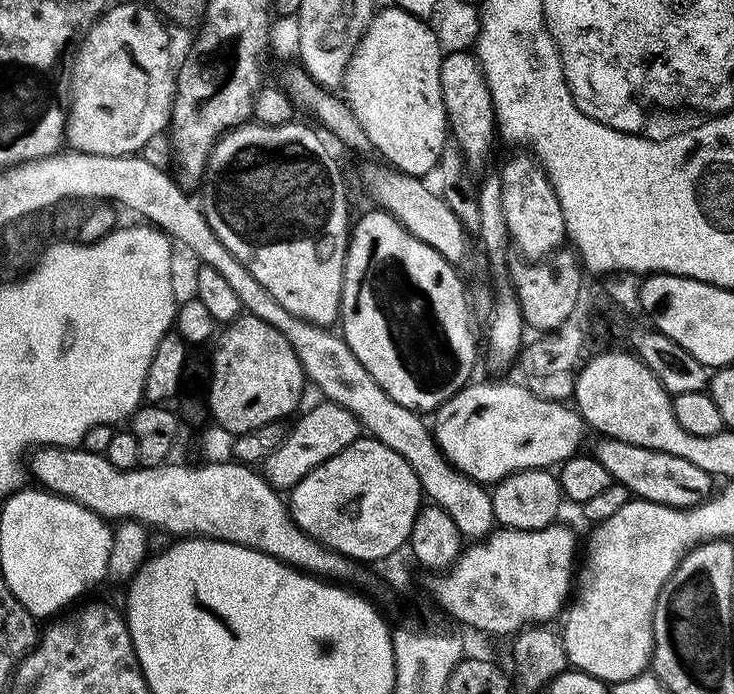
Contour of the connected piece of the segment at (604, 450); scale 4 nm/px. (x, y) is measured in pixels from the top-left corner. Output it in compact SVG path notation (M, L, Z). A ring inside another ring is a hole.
M600 438L597 441L594 449L596 460L602 462L602 466L612 475L615 483L626 486L628 493L637 500L649 500L674 508L690 508L706 500L713 491L713 477L708 476L706 470L698 470L694 462L686 462L686 458L674 458L674 454L662 454L662 450L650 450L621 440Z

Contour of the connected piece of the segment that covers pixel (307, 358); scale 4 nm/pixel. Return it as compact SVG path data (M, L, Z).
M232 272L232 278L234 282L230 286L238 293L241 309L247 315L262 318L262 322L274 326L274 330L278 330L282 338L290 342L294 354L298 354L298 362L311 387L313 384L325 395L323 397L327 401L350 410L359 418L361 427L372 435L373 439L402 454L410 462L415 476L419 478L423 495L427 499L429 497L431 499L429 501L435 507L446 510L450 518L453 518L454 524L458 526L461 537L468 540L483 539L493 531L495 520L491 493L483 485L462 475L444 458L436 445L429 425L423 422L425 419L419 413L403 407L386 395L350 350L343 337L337 333L334 333L335 335L330 333L332 331L327 327L311 324L308 320L290 314L290 310L286 310L286 306L279 304L274 294L270 294L270 290L266 290L266 286L262 286L262 282L254 278L254 274Z

